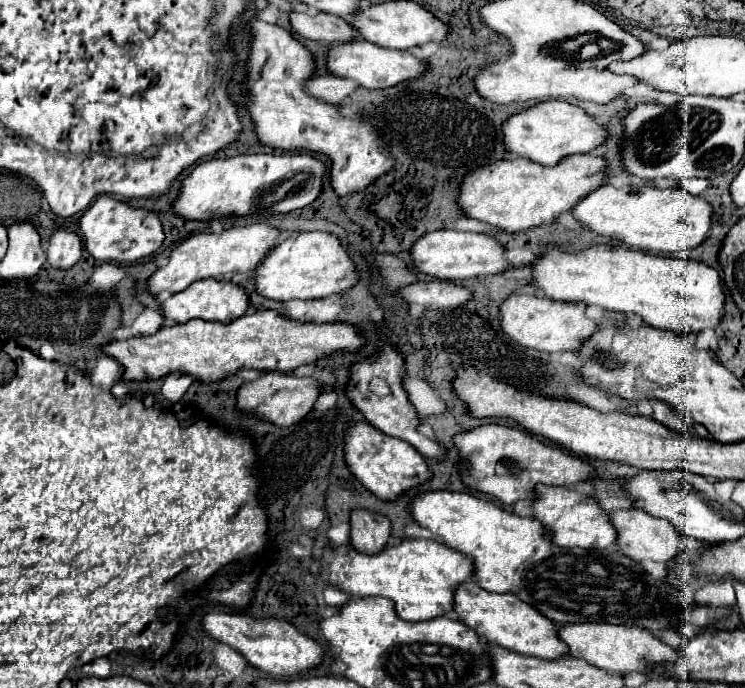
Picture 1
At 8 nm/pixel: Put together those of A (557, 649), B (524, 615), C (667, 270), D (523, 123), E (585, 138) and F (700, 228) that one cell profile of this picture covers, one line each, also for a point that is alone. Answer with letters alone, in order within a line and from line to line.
A B
C
D E
F

